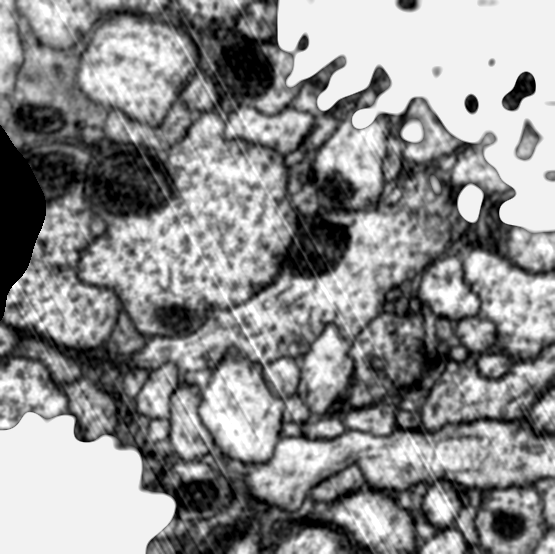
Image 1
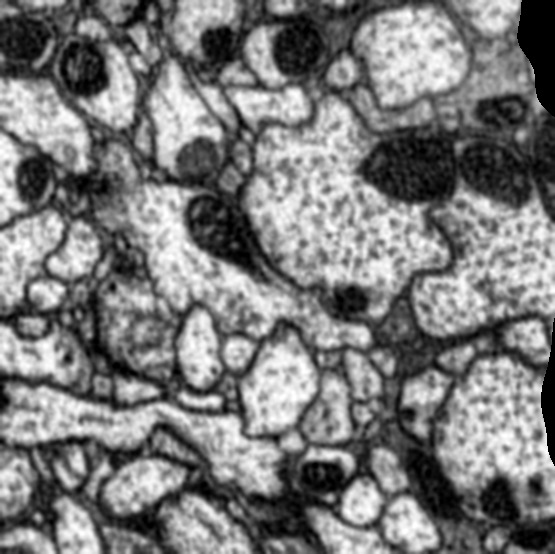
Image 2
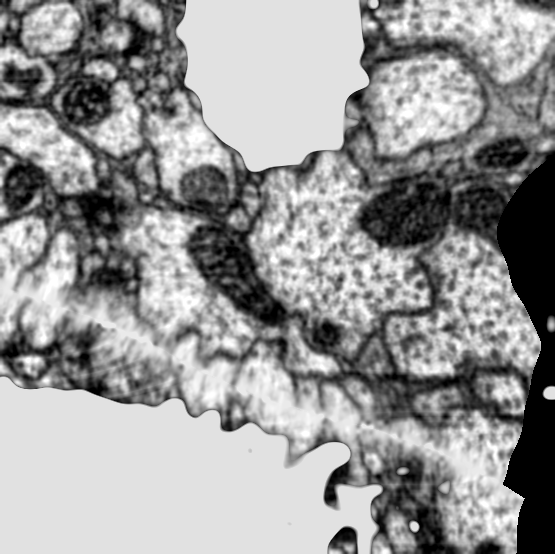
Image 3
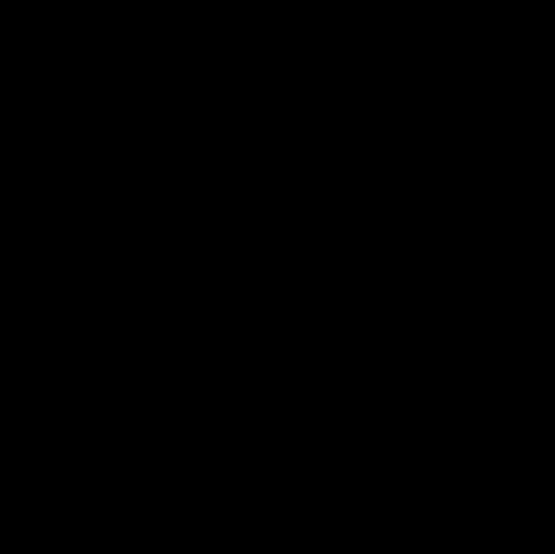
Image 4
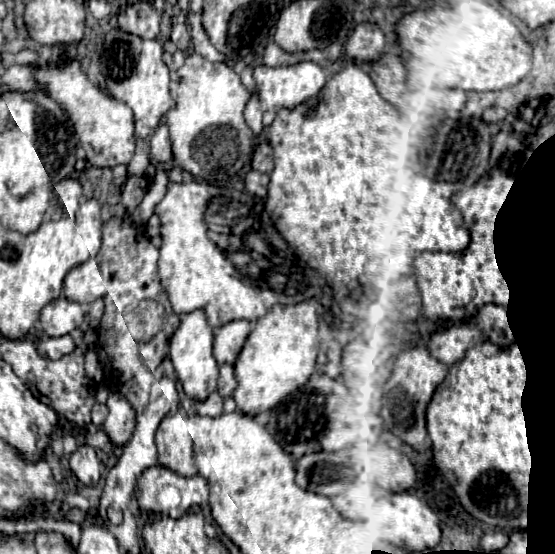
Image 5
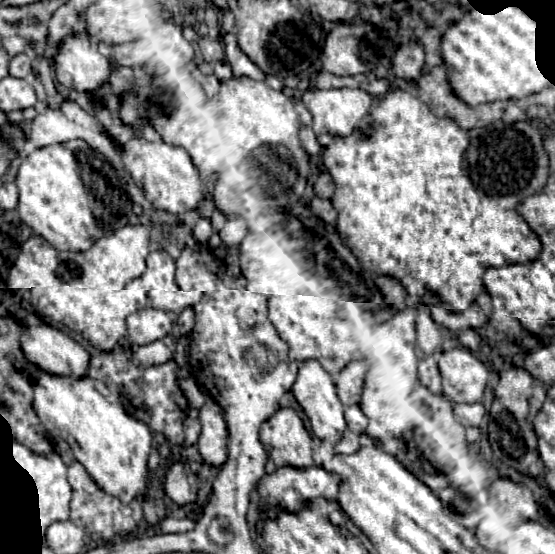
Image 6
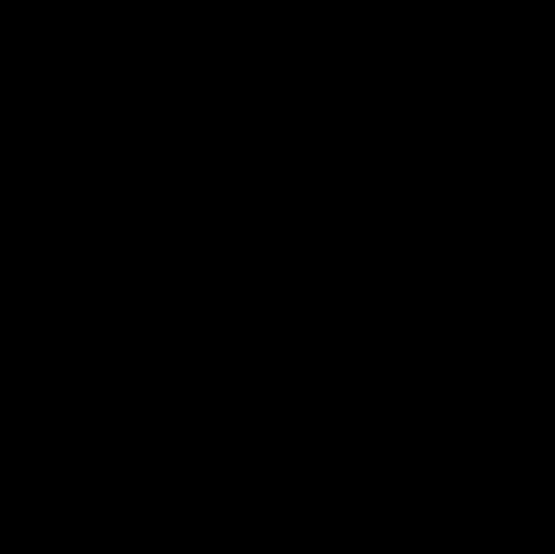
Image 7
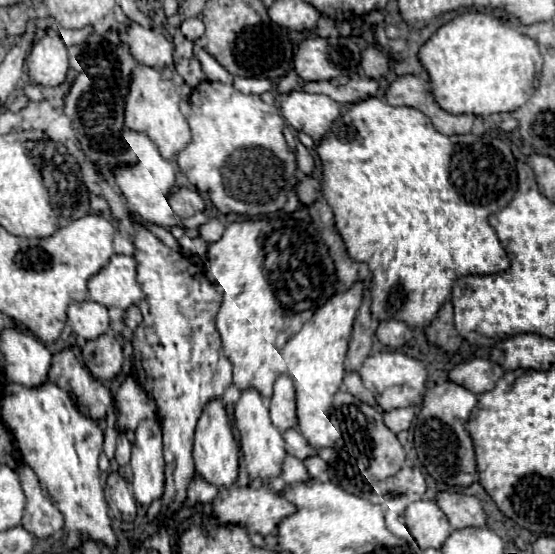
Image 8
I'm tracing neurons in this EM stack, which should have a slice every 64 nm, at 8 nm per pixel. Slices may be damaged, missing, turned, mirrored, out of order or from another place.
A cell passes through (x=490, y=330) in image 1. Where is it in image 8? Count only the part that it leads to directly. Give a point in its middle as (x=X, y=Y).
(x=88, y=321)

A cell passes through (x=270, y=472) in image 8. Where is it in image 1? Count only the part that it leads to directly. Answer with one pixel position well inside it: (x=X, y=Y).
(x=326, y=370)

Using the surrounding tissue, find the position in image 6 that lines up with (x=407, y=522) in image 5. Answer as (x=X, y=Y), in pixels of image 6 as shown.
(x=526, y=547)

